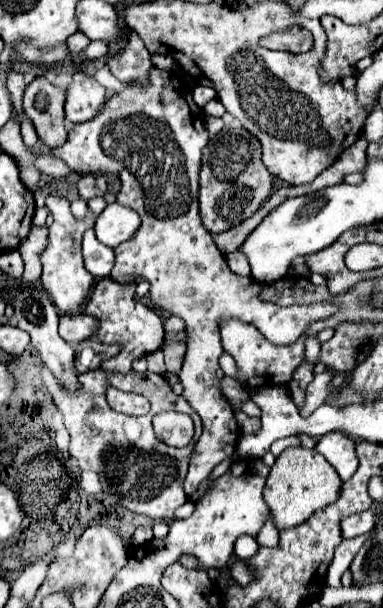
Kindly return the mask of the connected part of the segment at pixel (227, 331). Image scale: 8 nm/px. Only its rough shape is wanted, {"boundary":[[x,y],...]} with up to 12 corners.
{"boundary":[[239,319],[221,344],[249,388],[289,384],[305,342],[271,344]]}

